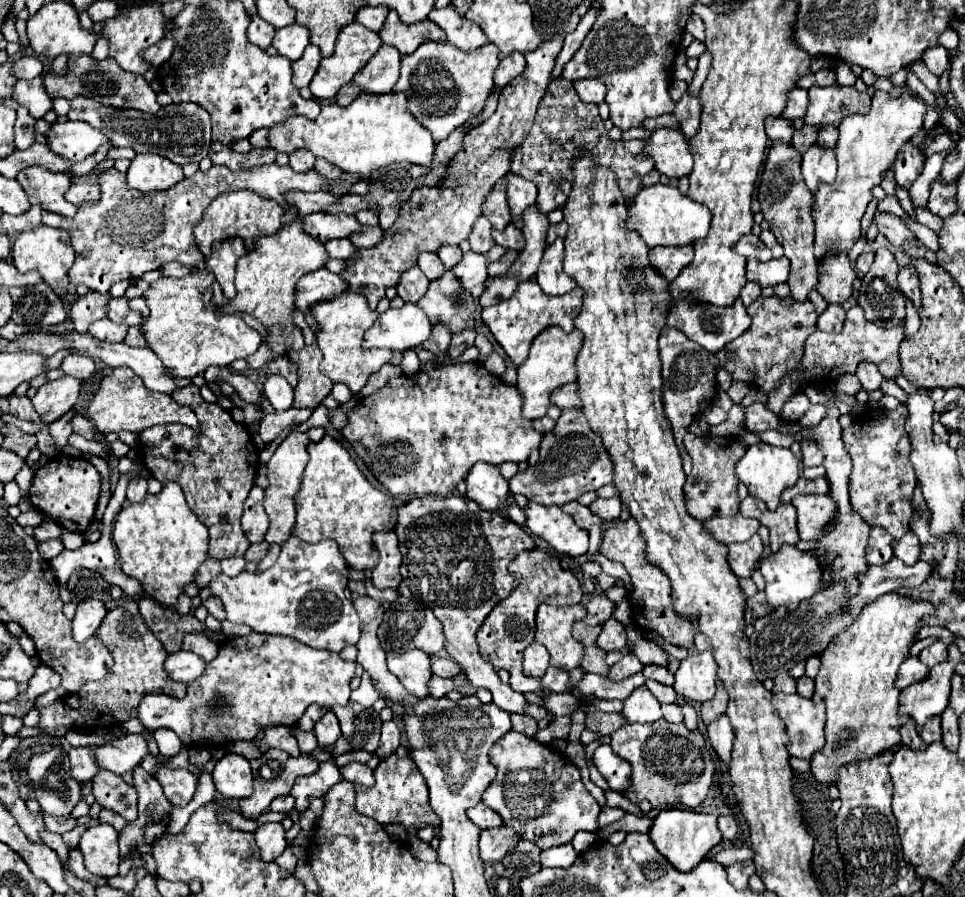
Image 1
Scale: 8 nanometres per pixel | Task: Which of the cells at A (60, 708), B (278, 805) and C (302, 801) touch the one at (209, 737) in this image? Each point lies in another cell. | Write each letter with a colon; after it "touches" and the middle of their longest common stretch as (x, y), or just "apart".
A: touches (162, 694)
B: apart
C: apart

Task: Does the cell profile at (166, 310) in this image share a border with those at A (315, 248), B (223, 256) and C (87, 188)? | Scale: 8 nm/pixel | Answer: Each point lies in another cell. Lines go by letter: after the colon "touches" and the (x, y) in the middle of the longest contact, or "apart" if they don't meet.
A: touches (223, 315)
B: touches (211, 273)
C: apart

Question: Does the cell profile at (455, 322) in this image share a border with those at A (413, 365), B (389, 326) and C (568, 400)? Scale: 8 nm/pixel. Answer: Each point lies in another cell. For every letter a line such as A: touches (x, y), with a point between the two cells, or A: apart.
A: apart
B: touches (424, 313)
C: apart

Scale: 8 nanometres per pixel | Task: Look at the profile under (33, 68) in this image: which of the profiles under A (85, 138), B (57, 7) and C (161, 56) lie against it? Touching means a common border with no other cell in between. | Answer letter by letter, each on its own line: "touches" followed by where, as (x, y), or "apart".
A: apart
B: touches (36, 54)
C: apart

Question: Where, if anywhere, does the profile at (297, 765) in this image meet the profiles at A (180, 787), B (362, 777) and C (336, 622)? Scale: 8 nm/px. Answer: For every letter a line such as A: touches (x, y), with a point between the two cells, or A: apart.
A: apart
B: apart
C: apart

